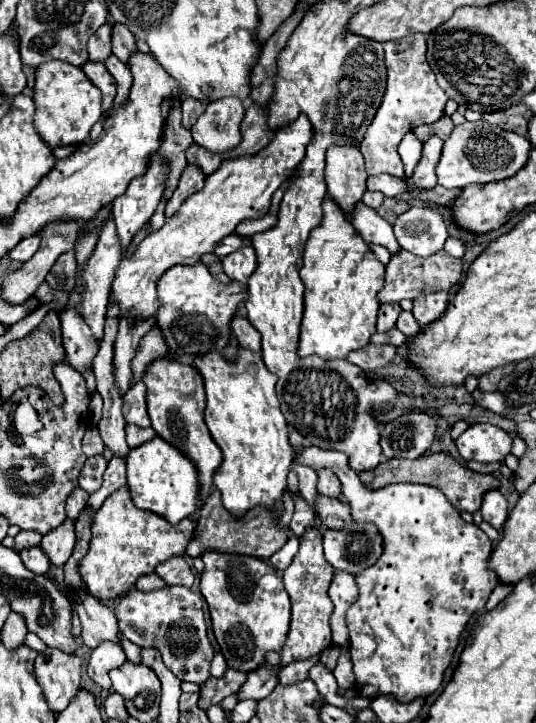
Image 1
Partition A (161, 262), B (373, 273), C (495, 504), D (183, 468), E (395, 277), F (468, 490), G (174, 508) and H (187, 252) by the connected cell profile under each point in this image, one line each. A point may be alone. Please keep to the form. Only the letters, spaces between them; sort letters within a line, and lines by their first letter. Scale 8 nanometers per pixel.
A H
B
C
D G
E
F

